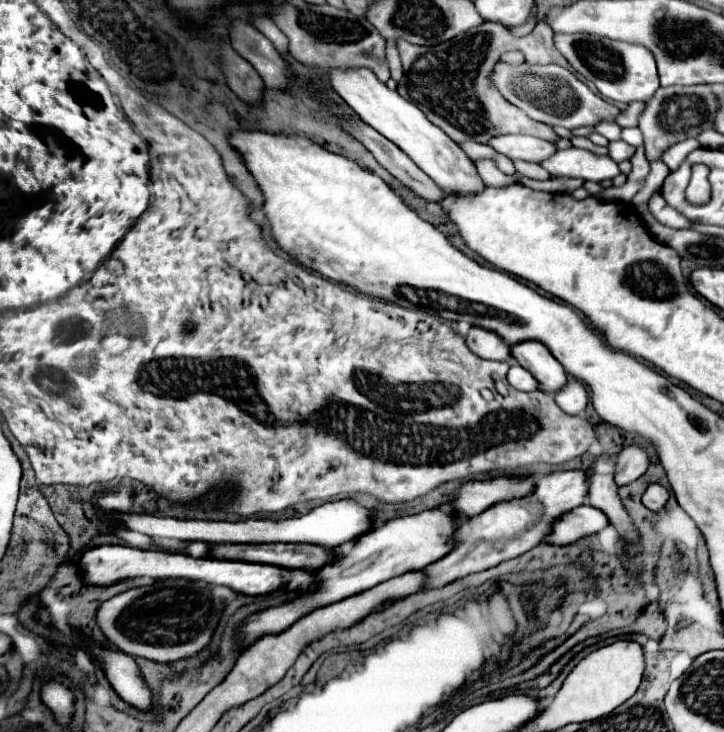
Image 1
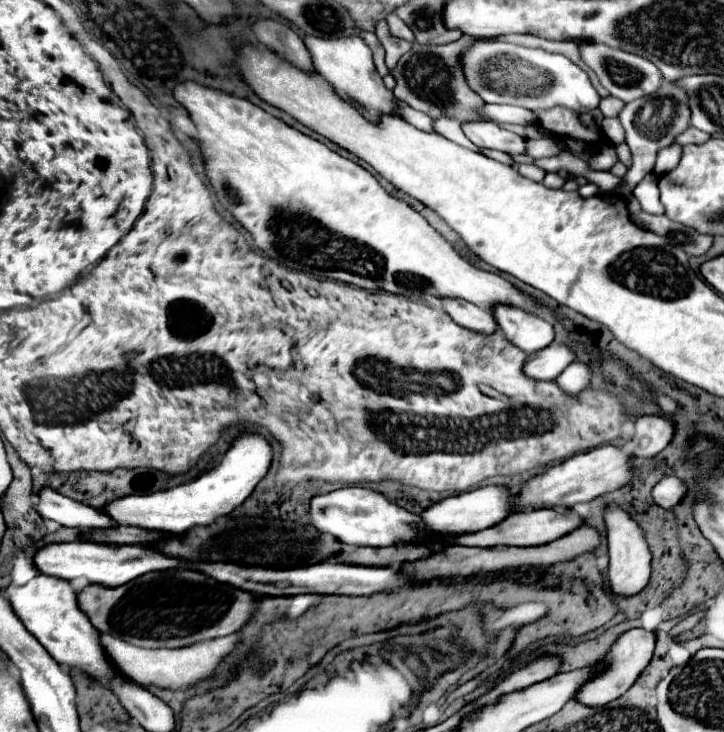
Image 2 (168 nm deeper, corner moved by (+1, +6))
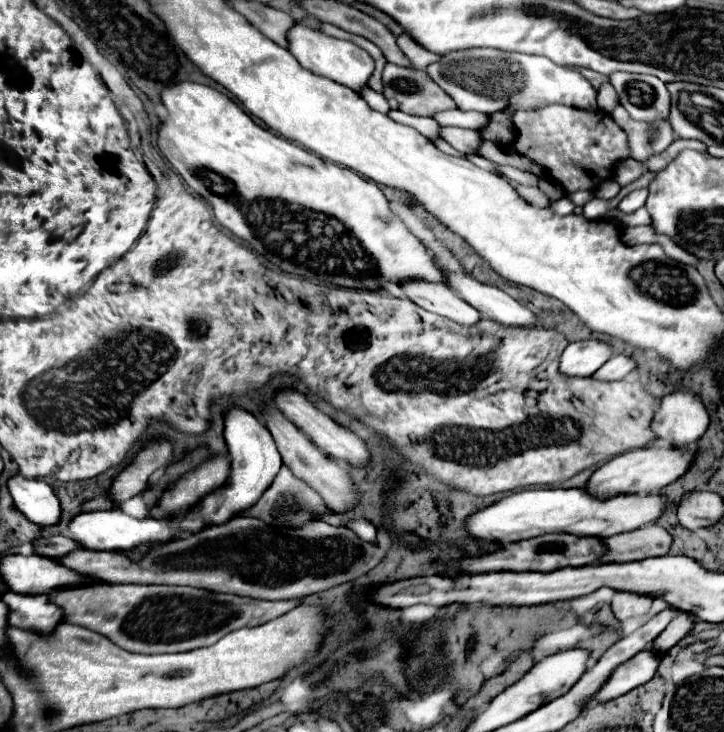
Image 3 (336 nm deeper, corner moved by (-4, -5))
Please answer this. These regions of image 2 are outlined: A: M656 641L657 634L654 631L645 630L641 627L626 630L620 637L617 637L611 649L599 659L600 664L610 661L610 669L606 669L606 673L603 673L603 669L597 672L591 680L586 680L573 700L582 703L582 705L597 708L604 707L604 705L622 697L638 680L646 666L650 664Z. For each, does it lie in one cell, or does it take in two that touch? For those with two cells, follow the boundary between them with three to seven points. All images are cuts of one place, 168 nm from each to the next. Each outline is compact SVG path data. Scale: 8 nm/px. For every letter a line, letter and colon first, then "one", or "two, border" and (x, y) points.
A: one

